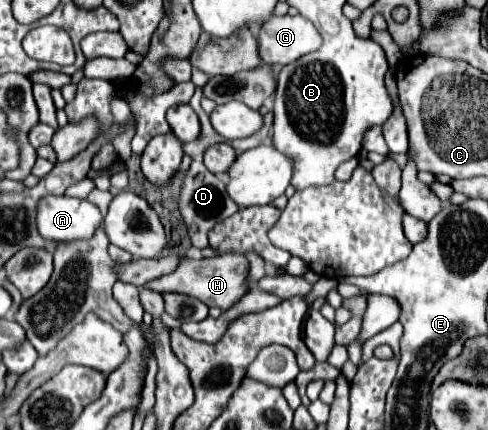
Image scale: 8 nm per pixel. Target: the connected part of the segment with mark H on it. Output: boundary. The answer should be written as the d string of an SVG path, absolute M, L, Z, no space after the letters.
M215 255L211 259L199 259L199 261L181 257L173 273L153 279L151 283L145 283L145 289L157 291L157 293L183 293L183 295L199 299L207 307L227 309L243 293L247 293L247 281L245 281L247 271L249 271L249 261L243 255Z

